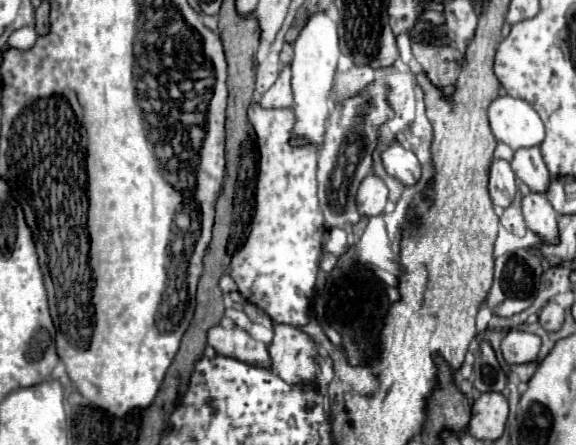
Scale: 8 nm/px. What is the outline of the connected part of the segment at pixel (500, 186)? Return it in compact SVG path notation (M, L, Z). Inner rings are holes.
M500 159L492 161L488 189L490 189L490 197L494 205L508 207L512 203L516 193L516 179L508 161L500 161Z

